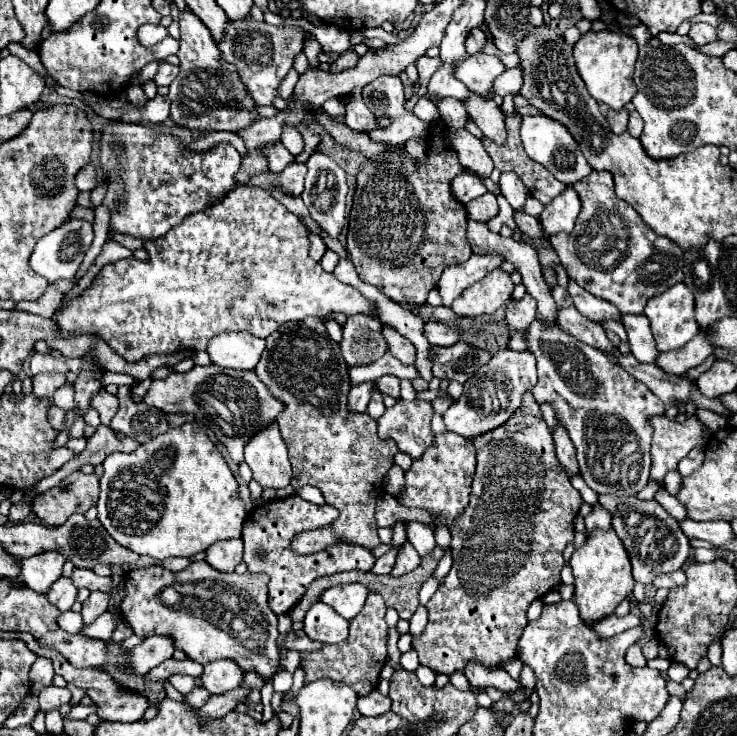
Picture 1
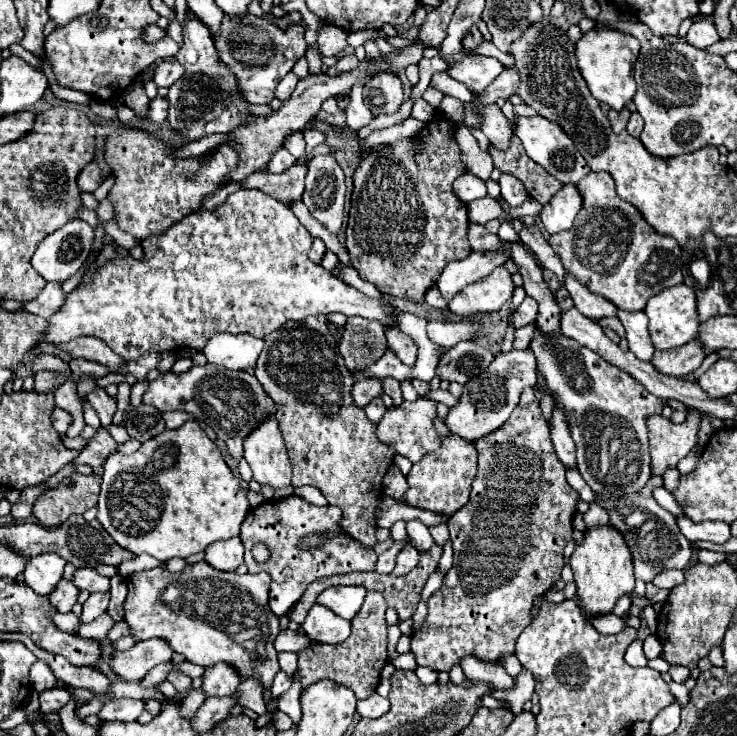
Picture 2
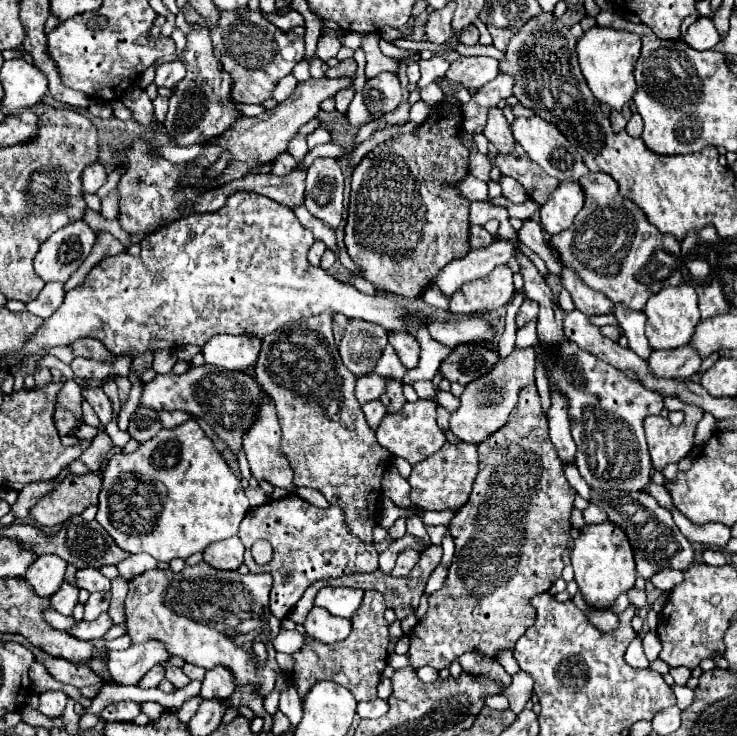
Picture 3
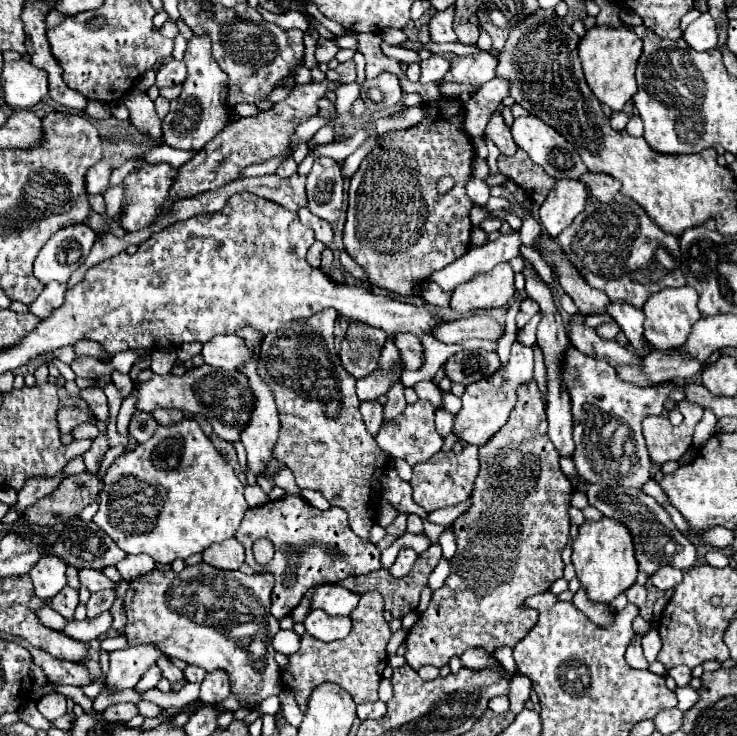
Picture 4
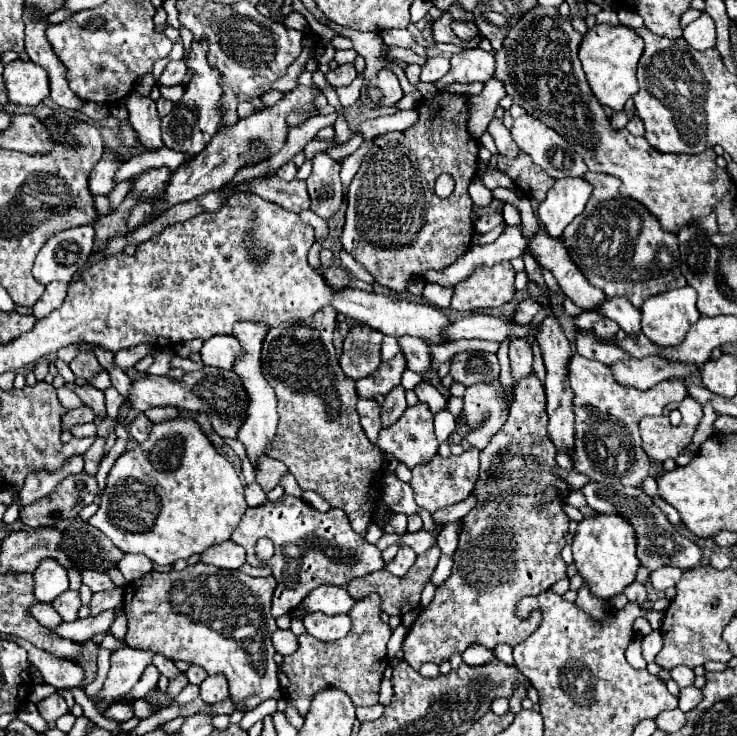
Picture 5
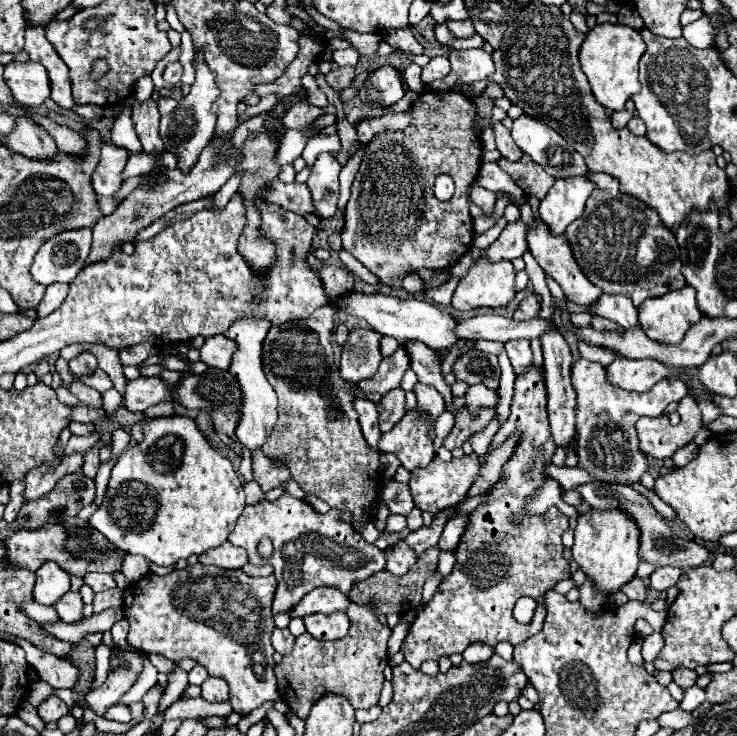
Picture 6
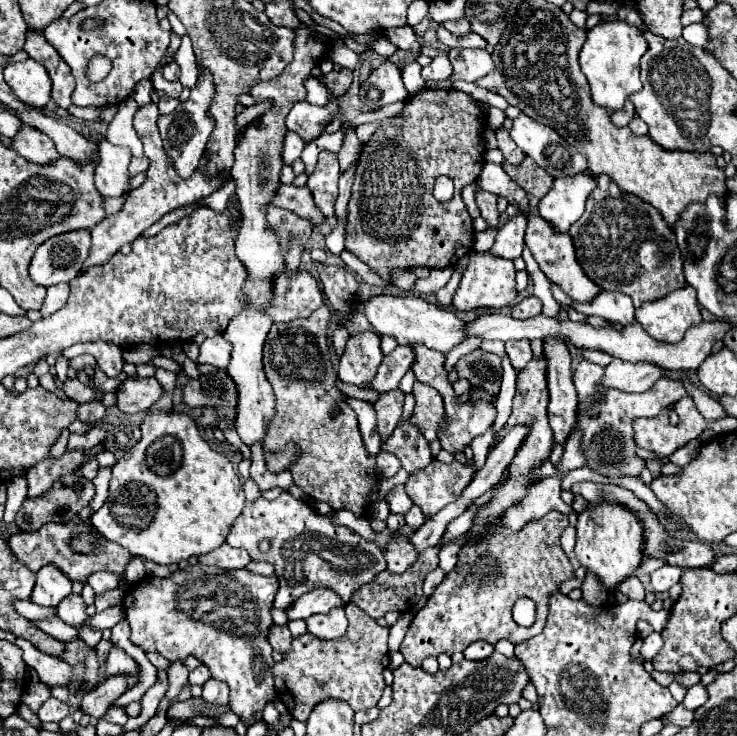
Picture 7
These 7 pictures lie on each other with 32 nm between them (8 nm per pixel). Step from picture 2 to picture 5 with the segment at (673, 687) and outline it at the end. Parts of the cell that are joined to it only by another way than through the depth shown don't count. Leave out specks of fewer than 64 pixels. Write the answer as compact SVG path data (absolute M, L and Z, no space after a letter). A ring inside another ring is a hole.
M686 686L686 688L680 688L678 700L680 700L678 708L682 712L688 712L688 710L692 710L702 700L702 692L698 688L694 688L694 686Z

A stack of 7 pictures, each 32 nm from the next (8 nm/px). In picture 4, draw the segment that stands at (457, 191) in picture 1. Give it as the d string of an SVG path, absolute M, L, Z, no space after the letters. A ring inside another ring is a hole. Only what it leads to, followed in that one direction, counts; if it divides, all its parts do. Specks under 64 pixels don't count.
M470 178L468 184L464 186L466 188L466 194L472 202L476 204L486 204L488 198L490 198L490 192L488 192L488 184L484 180L478 180L478 178Z

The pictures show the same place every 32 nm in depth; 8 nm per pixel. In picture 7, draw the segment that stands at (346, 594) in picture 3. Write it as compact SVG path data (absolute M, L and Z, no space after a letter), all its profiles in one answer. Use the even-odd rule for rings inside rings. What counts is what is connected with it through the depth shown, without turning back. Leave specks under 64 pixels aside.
M316 588L308 594L304 594L300 600L296 600L288 610L288 618L290 620L304 620L312 614L328 614L332 608L344 608L344 600L340 600L340 596L336 596L336 592L328 590L328 588Z

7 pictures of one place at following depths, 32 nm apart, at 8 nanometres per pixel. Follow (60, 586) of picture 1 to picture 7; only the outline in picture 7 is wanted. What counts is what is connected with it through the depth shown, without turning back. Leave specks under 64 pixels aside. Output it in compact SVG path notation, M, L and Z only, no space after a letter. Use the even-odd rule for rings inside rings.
M68 594L58 606L56 606L56 614L58 618L62 618L66 624L70 626L76 626L76 628L82 628L84 622L86 622L86 604L82 600L80 594Z

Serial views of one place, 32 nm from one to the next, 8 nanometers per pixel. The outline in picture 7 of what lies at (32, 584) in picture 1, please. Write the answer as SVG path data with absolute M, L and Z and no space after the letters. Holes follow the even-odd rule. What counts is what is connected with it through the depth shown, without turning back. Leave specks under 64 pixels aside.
M48 564L36 572L36 586L32 590L32 602L56 608L56 604L72 592L72 582L54 564Z

